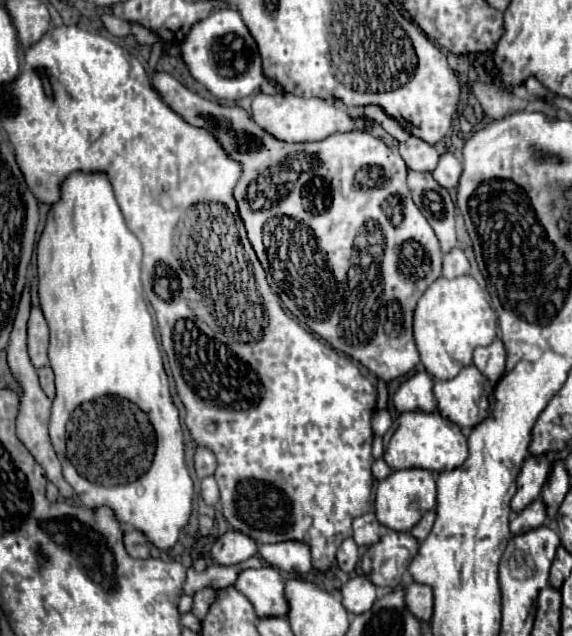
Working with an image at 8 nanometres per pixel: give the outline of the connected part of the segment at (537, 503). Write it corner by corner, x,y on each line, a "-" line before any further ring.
535,499
529,507
525,507
521,513
517,513
515,519
511,519
511,531
529,531
531,527
541,527
547,519
547,509
541,499

